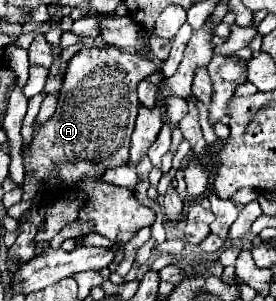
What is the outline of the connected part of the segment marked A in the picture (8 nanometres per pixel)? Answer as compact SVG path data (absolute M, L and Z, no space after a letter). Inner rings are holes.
M83 48L79 54L75 54L65 70L63 86L59 92L59 102L55 114L43 122L43 124L33 124L33 140L29 142L27 148L21 150L23 156L23 166L25 172L31 174L33 178L39 178L45 184L45 176L51 176L57 172L59 184L67 188L75 188L79 192L87 194L87 202L81 208L77 220L79 222L91 222L93 232L99 232L101 236L117 242L121 248L133 238L133 234L155 222L155 214L151 208L141 206L133 194L131 188L115 186L103 180L103 172L107 168L117 168L125 166L129 158L129 138L133 132L139 100L135 98L135 86L139 80L151 76L157 72L157 66L151 62L145 62L137 54L127 54L119 48Z

